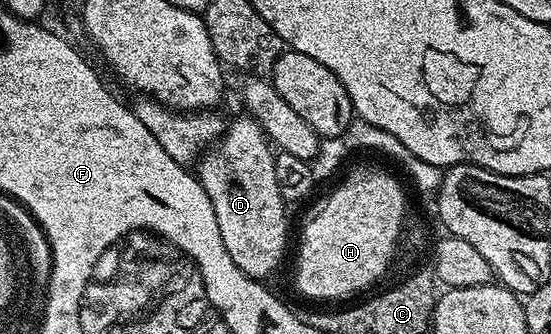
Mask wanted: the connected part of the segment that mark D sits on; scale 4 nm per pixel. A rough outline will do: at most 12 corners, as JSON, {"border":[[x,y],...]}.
{"border":[[254,117],[198,158],[229,259],[267,279],[287,249],[275,153]]}

